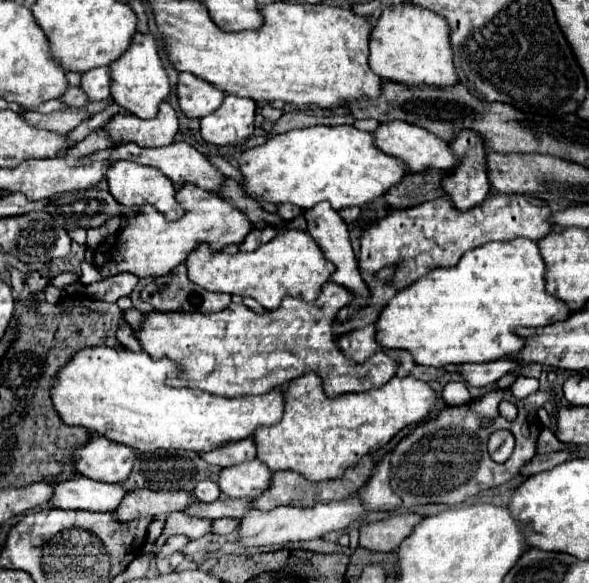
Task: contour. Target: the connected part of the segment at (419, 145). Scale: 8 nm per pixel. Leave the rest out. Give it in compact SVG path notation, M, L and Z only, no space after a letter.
M393 120L393 122L379 124L379 128L375 130L375 140L377 140L377 146L381 146L381 150L385 154L393 154L393 156L401 158L405 162L405 166L409 166L411 172L423 172L427 168L451 170L459 164L459 158L451 150L453 148L451 142L437 138L437 136L429 134L429 130L421 130L419 126L413 126L409 122Z

